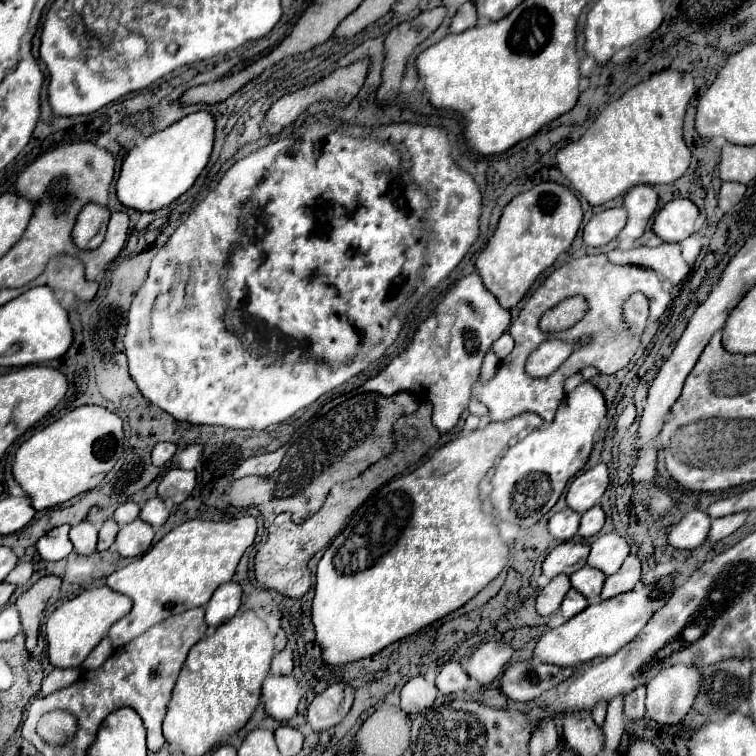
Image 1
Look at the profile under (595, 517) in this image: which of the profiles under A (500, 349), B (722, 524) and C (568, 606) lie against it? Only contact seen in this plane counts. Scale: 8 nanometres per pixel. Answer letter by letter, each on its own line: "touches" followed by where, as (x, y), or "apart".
A: apart
B: apart
C: apart

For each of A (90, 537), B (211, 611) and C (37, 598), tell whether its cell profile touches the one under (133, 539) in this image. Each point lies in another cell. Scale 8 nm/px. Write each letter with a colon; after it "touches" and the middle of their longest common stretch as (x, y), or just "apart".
A: apart
B: apart
C: apart

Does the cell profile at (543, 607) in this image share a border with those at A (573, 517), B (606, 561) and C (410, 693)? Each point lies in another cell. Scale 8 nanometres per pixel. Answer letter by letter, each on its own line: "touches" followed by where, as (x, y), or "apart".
A: apart
B: apart
C: apart

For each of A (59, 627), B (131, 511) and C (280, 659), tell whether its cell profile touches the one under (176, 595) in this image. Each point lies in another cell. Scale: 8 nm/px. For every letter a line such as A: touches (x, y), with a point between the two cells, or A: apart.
A: touches (126, 595)
B: apart
C: apart

